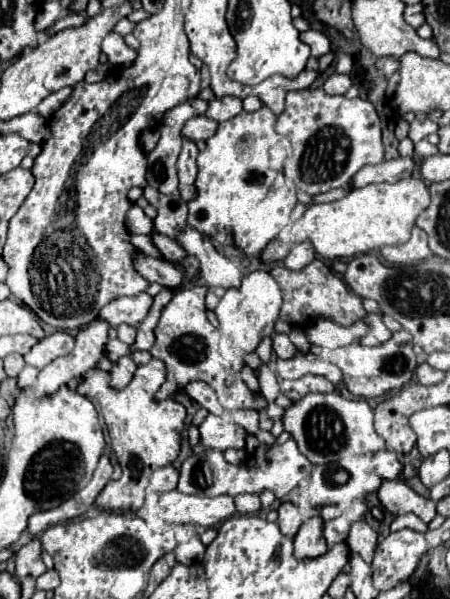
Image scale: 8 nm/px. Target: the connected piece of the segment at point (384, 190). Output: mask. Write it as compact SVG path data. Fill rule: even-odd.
M404 178L402 182L394 182L394 184L370 184L348 192L342 200L336 200L330 204L312 204L304 212L304 216L292 226L292 240L296 242L310 240L314 244L314 250L322 258L330 258L330 260L352 258L382 246L398 246L410 238L410 230L414 228L416 218L428 208L428 204L430 204L428 186L420 178Z

